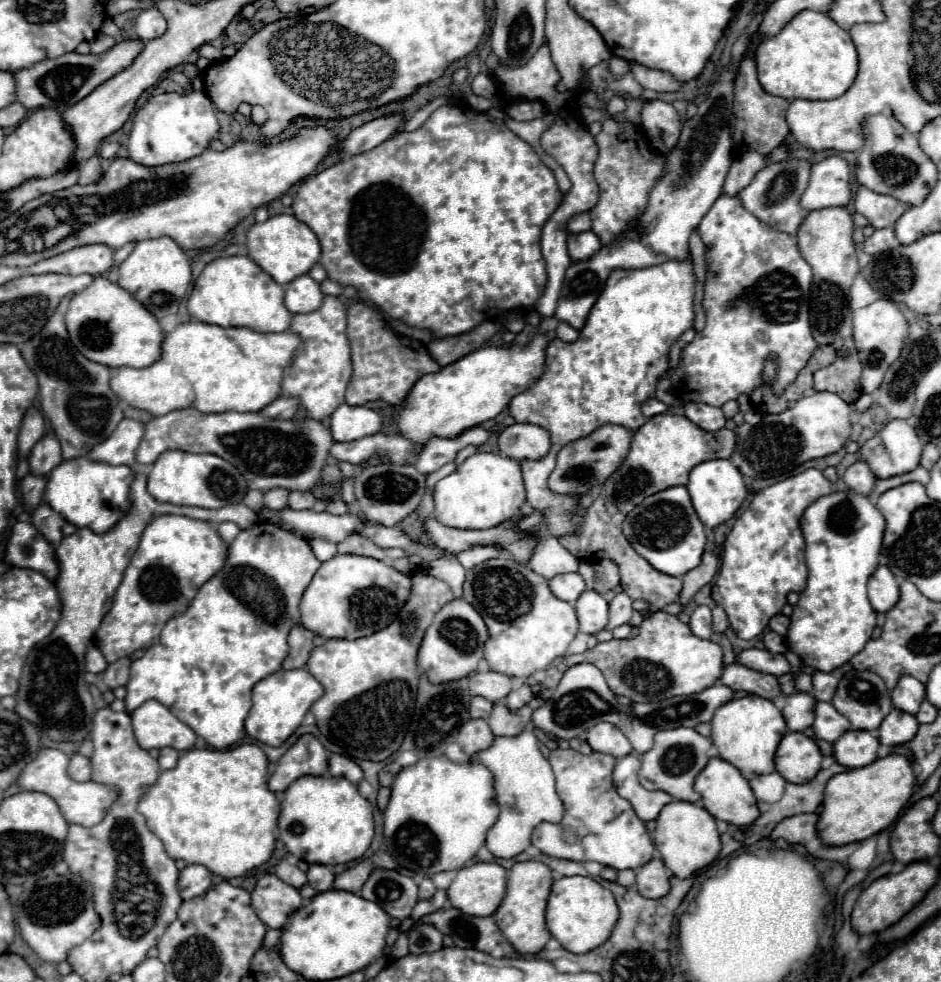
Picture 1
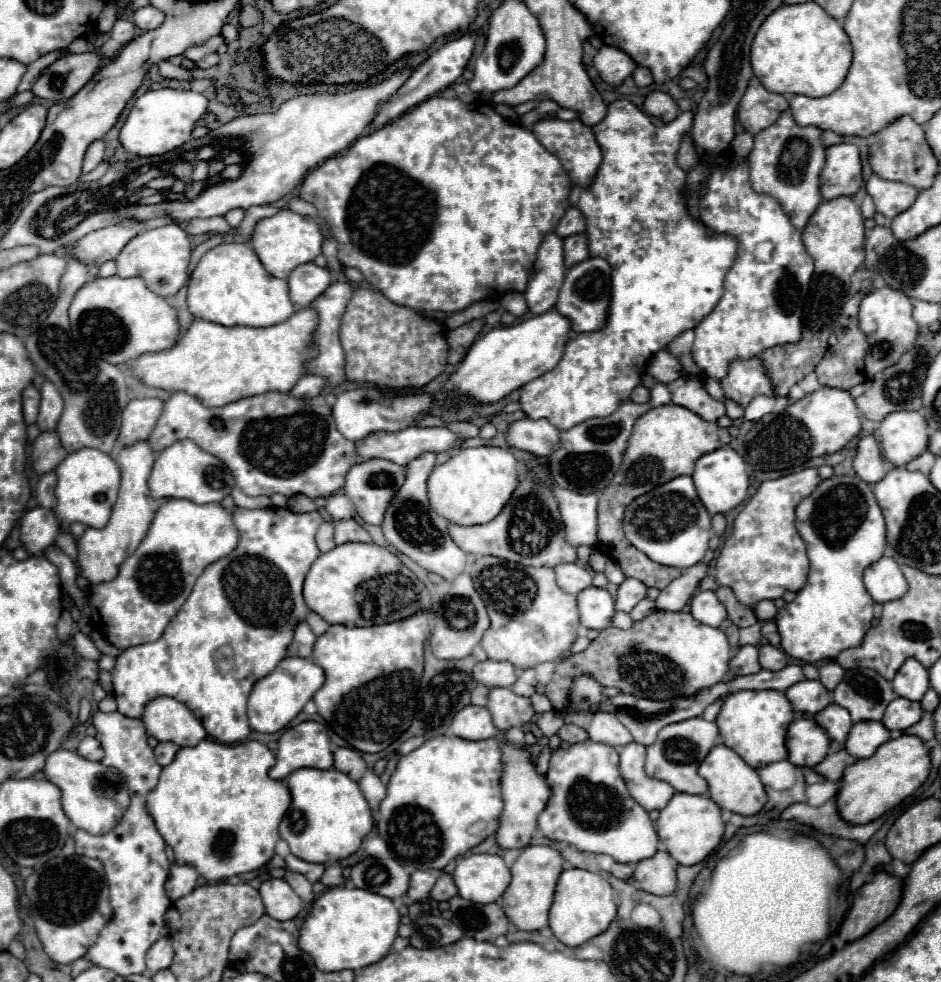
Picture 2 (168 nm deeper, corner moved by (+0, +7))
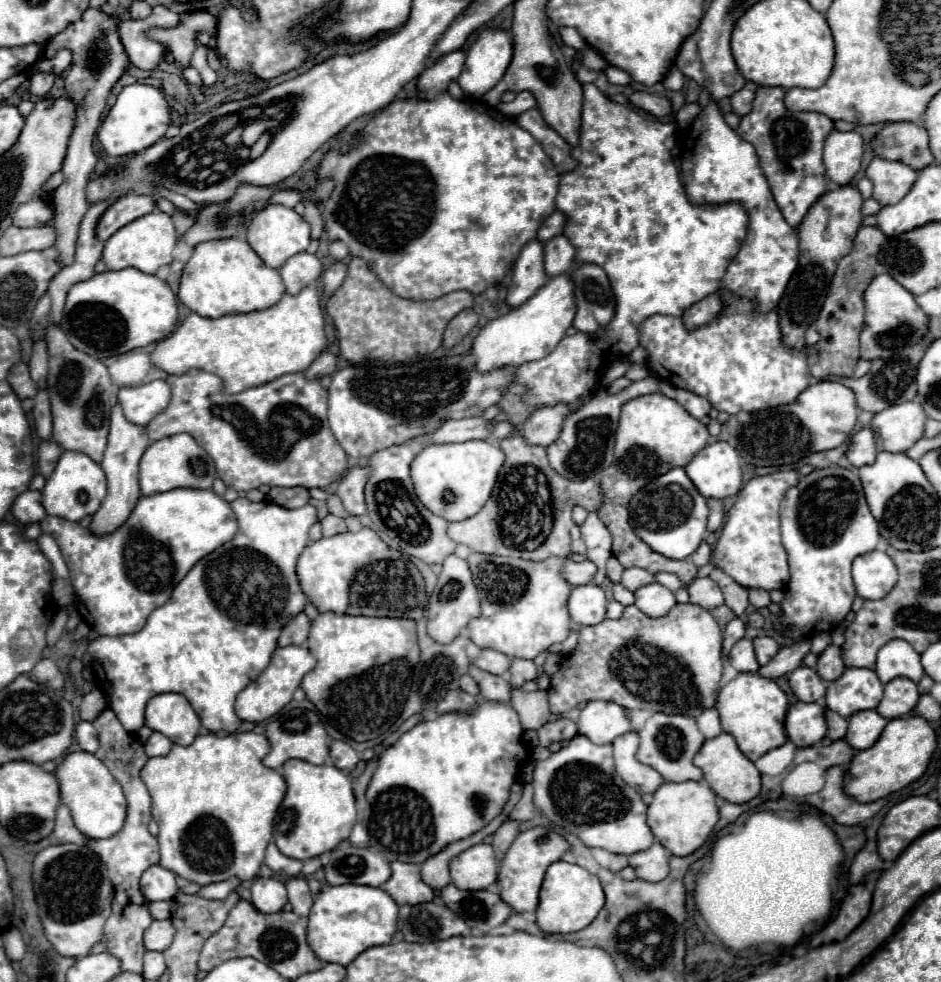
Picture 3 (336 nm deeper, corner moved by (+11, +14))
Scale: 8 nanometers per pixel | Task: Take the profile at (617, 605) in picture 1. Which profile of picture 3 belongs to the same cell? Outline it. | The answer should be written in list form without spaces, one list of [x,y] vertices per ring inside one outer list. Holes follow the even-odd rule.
[[[638,567],[624,569],[622,579],[620,579],[620,583],[622,583],[628,591],[632,591],[632,593],[634,593],[636,589],[640,589],[640,587],[652,583],[652,581],[654,581],[654,575],[648,573],[648,571],[644,571],[644,569],[638,569]]]

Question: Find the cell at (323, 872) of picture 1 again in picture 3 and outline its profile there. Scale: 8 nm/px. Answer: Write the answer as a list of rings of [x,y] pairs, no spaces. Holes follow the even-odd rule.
[[[274,843],[268,845],[264,863],[266,863],[272,871],[276,871],[276,873],[280,873],[280,875],[286,875],[286,877],[296,877],[296,875],[300,875],[300,871],[302,871],[302,861],[282,855]]]

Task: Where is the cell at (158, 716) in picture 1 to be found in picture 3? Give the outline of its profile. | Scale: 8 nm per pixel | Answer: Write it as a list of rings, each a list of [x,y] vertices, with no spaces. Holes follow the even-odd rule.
[[[160,693],[146,703],[144,725],[164,733],[176,745],[190,745],[200,733],[200,719],[180,693]]]

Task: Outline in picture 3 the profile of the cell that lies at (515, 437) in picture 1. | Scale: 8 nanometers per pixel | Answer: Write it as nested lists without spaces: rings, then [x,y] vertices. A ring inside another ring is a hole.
[[[554,405],[554,407],[540,407],[532,415],[526,417],[526,421],[518,427],[518,433],[528,441],[528,445],[550,445],[558,439],[562,421],[570,415],[566,405]]]

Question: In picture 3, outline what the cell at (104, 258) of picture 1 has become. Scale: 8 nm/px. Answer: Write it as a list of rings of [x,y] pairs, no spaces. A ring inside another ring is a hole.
[[[126,195],[116,199],[110,207],[108,213],[104,213],[104,217],[100,217],[100,225],[96,225],[96,237],[100,237],[100,241],[110,239],[120,227],[132,223],[134,219],[148,215],[156,209],[154,205],[154,197],[150,195]]]

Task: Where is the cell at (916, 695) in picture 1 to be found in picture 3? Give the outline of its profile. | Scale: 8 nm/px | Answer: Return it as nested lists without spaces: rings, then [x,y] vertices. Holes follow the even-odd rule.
[[[894,639],[878,651],[876,675],[882,683],[888,683],[896,677],[908,677],[910,681],[918,683],[924,675],[924,669],[920,665],[920,655],[912,649],[912,645]]]

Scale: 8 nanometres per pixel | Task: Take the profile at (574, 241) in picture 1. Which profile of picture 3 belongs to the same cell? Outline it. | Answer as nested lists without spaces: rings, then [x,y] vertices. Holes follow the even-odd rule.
[[[564,235],[544,243],[544,267],[550,277],[568,273],[572,265],[574,265],[574,247]]]

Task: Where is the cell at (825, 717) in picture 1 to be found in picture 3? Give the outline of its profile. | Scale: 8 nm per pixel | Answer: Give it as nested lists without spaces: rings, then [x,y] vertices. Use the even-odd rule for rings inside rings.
[[[826,709],[826,725],[828,725],[828,737],[832,741],[836,739],[844,739],[846,729],[848,729],[848,721],[844,717],[840,717],[838,713]]]

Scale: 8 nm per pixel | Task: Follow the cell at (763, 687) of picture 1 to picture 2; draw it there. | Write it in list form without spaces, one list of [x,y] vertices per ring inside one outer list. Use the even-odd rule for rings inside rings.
[[[741,646],[737,656],[729,662],[729,666],[731,666],[731,674],[735,674],[735,676],[757,674],[761,670],[759,656],[757,656],[757,646]]]

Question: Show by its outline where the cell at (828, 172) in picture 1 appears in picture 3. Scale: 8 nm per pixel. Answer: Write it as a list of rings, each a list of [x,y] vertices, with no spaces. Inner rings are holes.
[[[832,131],[824,143],[826,179],[834,185],[846,185],[860,171],[864,141],[856,131]]]

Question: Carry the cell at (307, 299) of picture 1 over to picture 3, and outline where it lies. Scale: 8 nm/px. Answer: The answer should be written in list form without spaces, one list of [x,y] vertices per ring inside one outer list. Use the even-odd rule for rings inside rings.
[[[296,253],[294,257],[290,257],[280,269],[278,269],[284,287],[288,293],[296,295],[300,293],[300,289],[316,283],[316,279],[322,275],[322,263],[316,255],[310,253]]]

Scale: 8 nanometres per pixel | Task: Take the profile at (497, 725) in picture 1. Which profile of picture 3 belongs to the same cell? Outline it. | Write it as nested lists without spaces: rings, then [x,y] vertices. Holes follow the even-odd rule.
[[[470,667],[470,675],[476,679],[480,687],[480,699],[482,701],[492,701],[492,703],[510,703],[512,699],[512,685],[504,681],[498,675],[486,673],[478,667]]]

